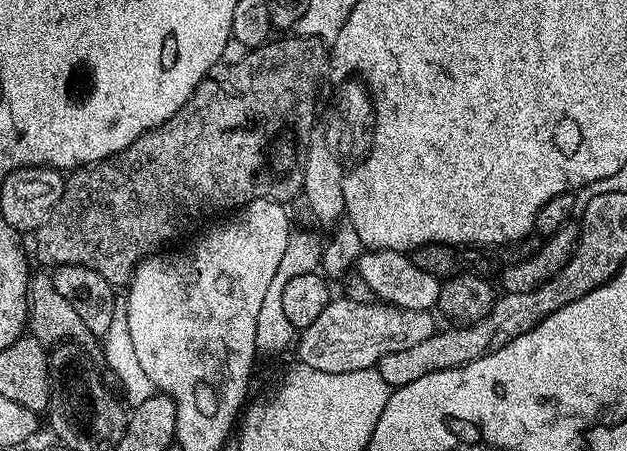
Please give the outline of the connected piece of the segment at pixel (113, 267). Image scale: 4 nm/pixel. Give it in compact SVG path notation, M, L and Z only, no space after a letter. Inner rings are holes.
M278 36L273 40L267 40L261 46L247 49L246 54L235 62L222 62L212 67L206 73L206 77L200 80L200 84L192 92L192 96L180 108L180 112L173 114L164 124L152 128L148 132L141 134L128 148L124 148L120 153L108 156L99 162L93 162L87 166L80 166L76 170L69 171L66 178L66 187L56 200L56 208L40 224L38 230L33 231L34 250L38 253L38 258L46 268L55 268L62 265L82 265L84 268L98 272L104 280L111 283L115 288L122 288L130 281L134 275L134 268L143 258L149 258L165 242L170 242L173 238L178 238L193 222L201 220L205 214L210 214L213 210L233 211L256 200L272 200L273 202L289 203L289 198L298 198L302 194L304 176L302 169L305 166L305 158L308 156L309 134L313 128L316 117L315 103L320 98L318 85L322 82L322 74L328 70L328 46L318 38L303 38L301 36Z

